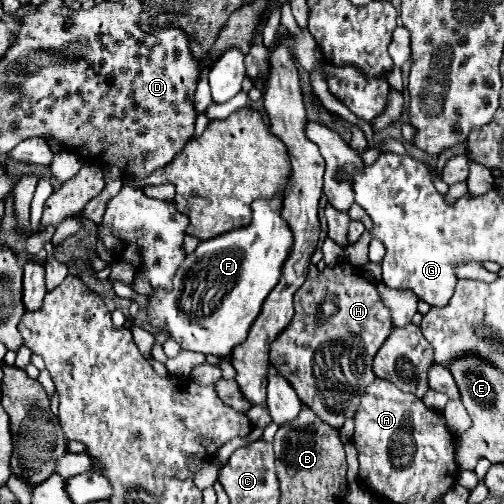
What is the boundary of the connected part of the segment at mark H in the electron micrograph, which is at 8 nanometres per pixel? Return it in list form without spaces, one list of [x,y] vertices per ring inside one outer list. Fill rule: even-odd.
[[[346,260],[336,266],[326,266],[324,270],[318,270],[314,264],[308,270],[306,282],[296,290],[294,294],[294,318],[288,328],[276,336],[272,346],[272,366],[298,390],[298,398],[308,404],[324,422],[328,422],[334,428],[342,428],[344,420],[354,416],[360,404],[360,394],[364,394],[364,386],[370,386],[376,380],[376,374],[372,374],[372,360],[376,356],[376,350],[384,344],[384,340],[390,334],[392,316],[390,310],[380,302],[376,284],[372,284],[360,268],[348,264]],[[326,300],[332,300],[336,310],[334,314],[324,314]]]

